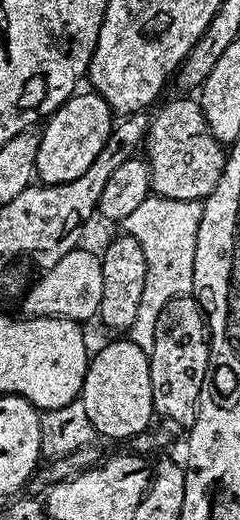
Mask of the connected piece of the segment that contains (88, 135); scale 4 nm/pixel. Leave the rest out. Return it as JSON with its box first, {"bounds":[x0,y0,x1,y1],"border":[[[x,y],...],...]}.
{"bounds":[36,91,114,185],"border":[[[77,91],[66,103],[62,103],[51,117],[47,118],[46,124],[40,133],[40,146],[36,156],[36,177],[46,185],[61,185],[70,183],[94,163],[94,158],[102,147],[106,147],[106,139],[110,135],[114,124],[114,114],[104,97],[99,97],[95,91]]]}

